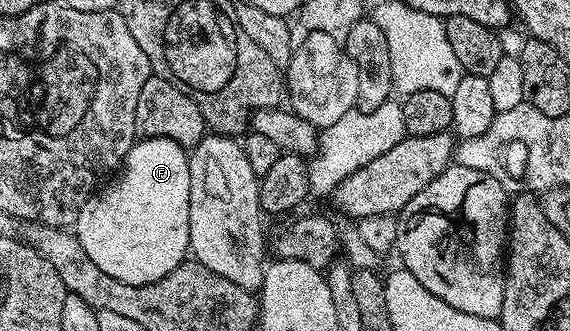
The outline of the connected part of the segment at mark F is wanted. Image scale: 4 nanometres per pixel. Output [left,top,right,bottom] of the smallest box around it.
[72,137,190,285]

